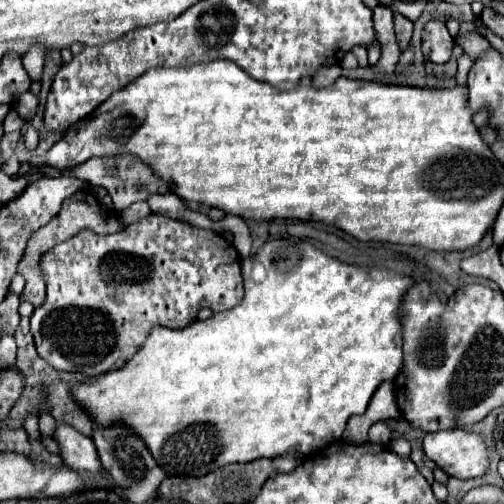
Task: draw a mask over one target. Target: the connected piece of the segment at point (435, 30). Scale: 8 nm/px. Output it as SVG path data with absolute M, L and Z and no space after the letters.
M432 20L426 24L424 34L422 34L422 54L426 60L434 64L444 64L448 62L452 54L452 36L446 28L444 22Z

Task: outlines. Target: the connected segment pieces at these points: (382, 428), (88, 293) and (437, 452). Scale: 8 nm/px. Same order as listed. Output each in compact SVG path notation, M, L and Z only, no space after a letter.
M384 422L372 424L368 436L370 436L370 442L374 442L374 444L382 444L382 446L386 446L386 444L390 442L390 438L392 438L392 436L390 436L390 428L388 428Z
M150 214L110 236L82 230L50 248L42 256L40 266L46 282L46 300L30 316L36 350L50 366L78 376L82 374L84 378L106 374L114 368L116 360L128 362L148 338L152 326L184 328L196 320L202 308L222 312L234 308L244 298L238 250L212 230L160 214Z
M462 428L426 434L424 454L454 478L476 478L488 470L486 444L482 436Z

